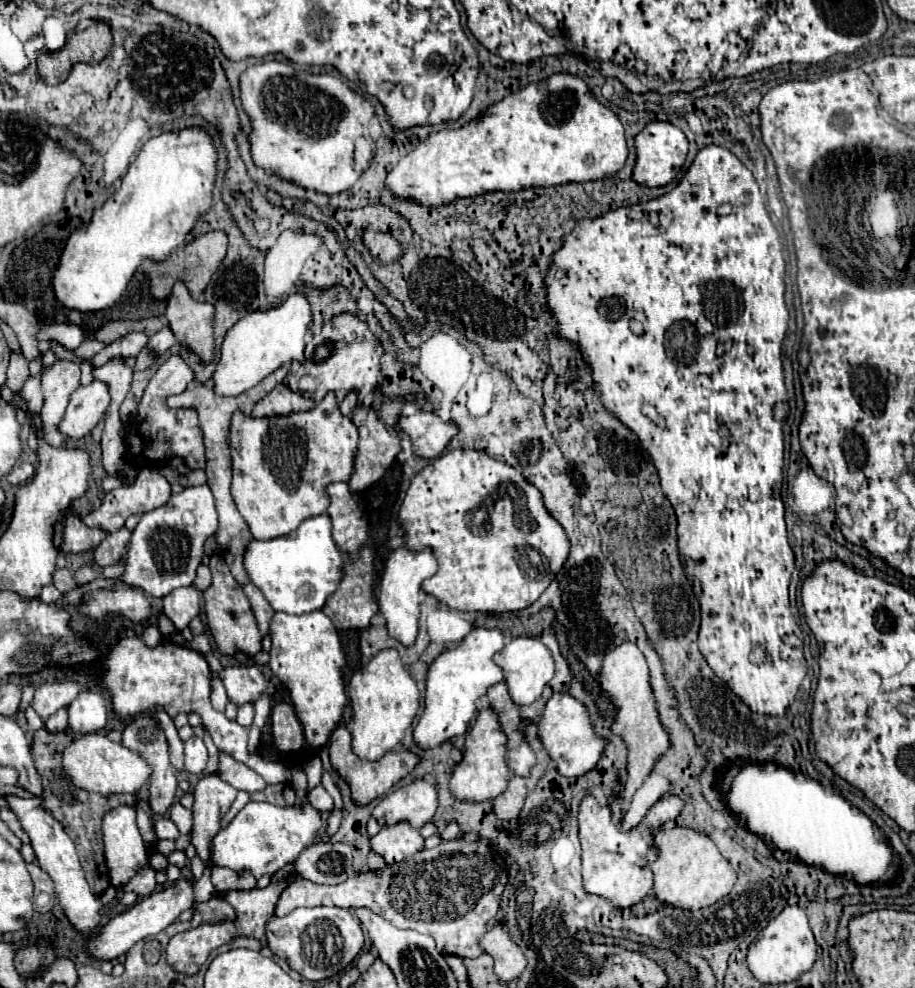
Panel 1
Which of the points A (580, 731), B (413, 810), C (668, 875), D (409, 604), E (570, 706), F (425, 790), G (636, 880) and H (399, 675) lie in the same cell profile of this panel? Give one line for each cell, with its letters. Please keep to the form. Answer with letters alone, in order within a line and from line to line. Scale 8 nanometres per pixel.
A E
B F
C
D
G
H

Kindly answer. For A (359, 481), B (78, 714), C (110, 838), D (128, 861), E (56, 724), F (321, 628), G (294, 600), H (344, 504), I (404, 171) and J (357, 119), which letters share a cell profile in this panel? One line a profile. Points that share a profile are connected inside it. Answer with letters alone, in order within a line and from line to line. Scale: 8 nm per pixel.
A
B
C D
E
F
G
H
I
J

